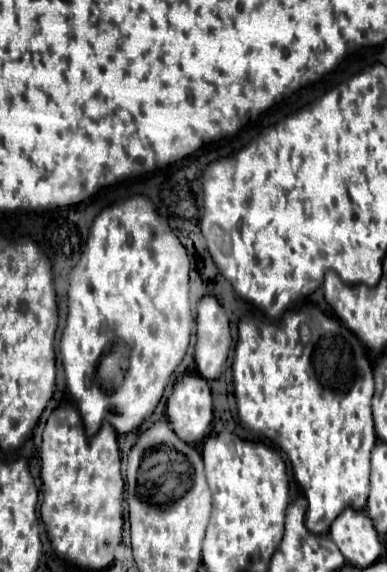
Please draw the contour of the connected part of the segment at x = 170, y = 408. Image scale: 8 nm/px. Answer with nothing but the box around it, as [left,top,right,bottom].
[166,372,212,442]

